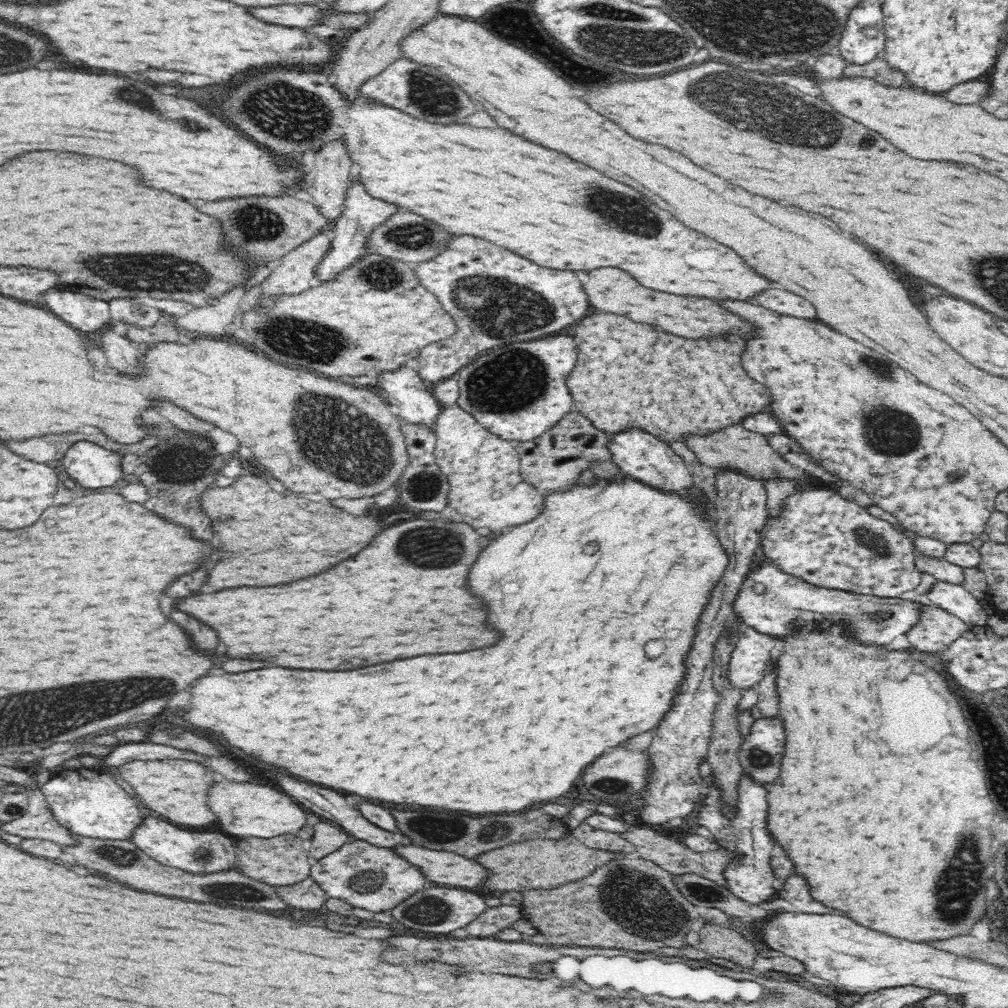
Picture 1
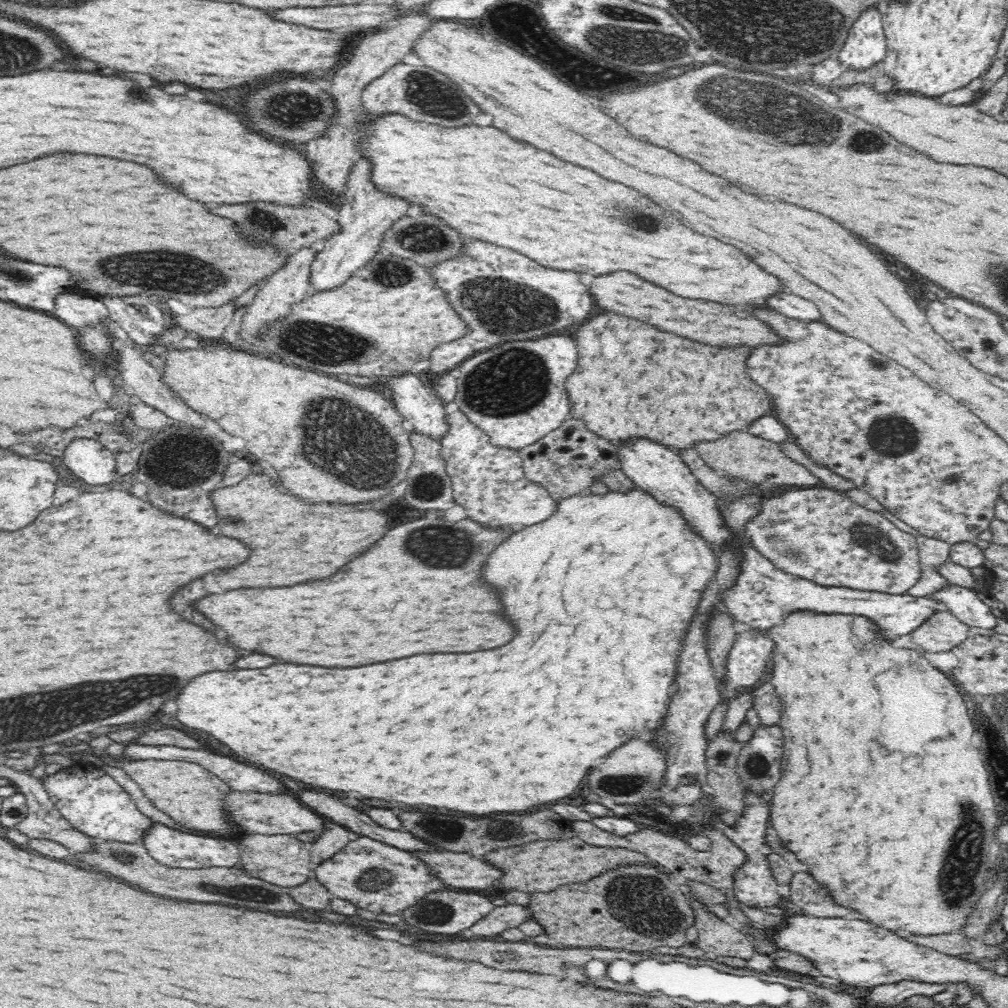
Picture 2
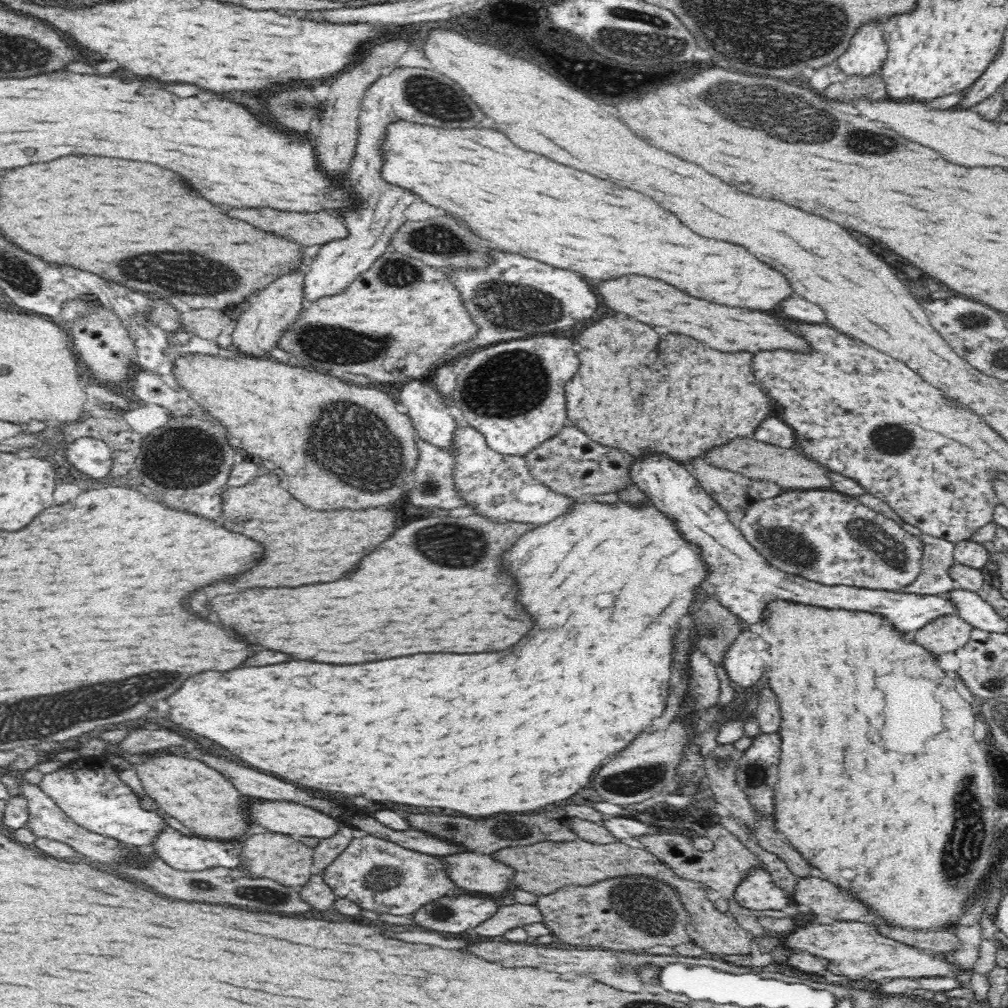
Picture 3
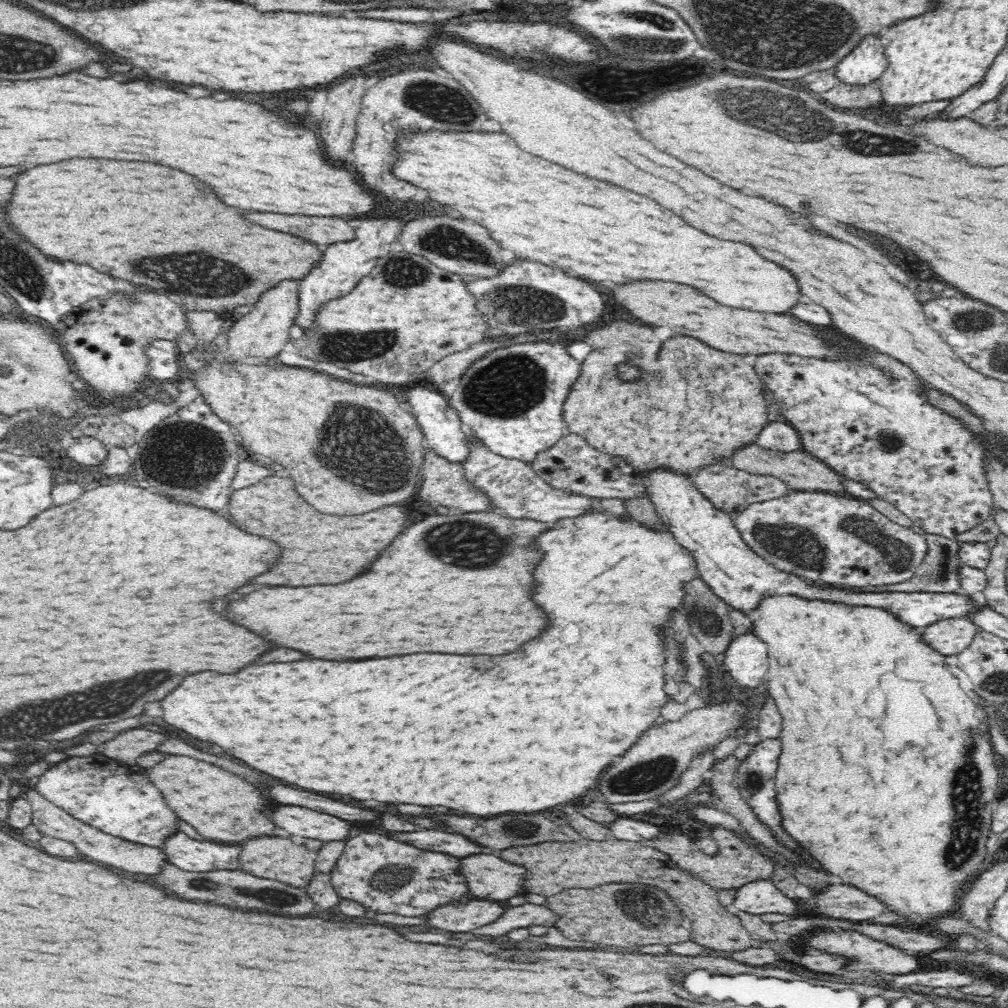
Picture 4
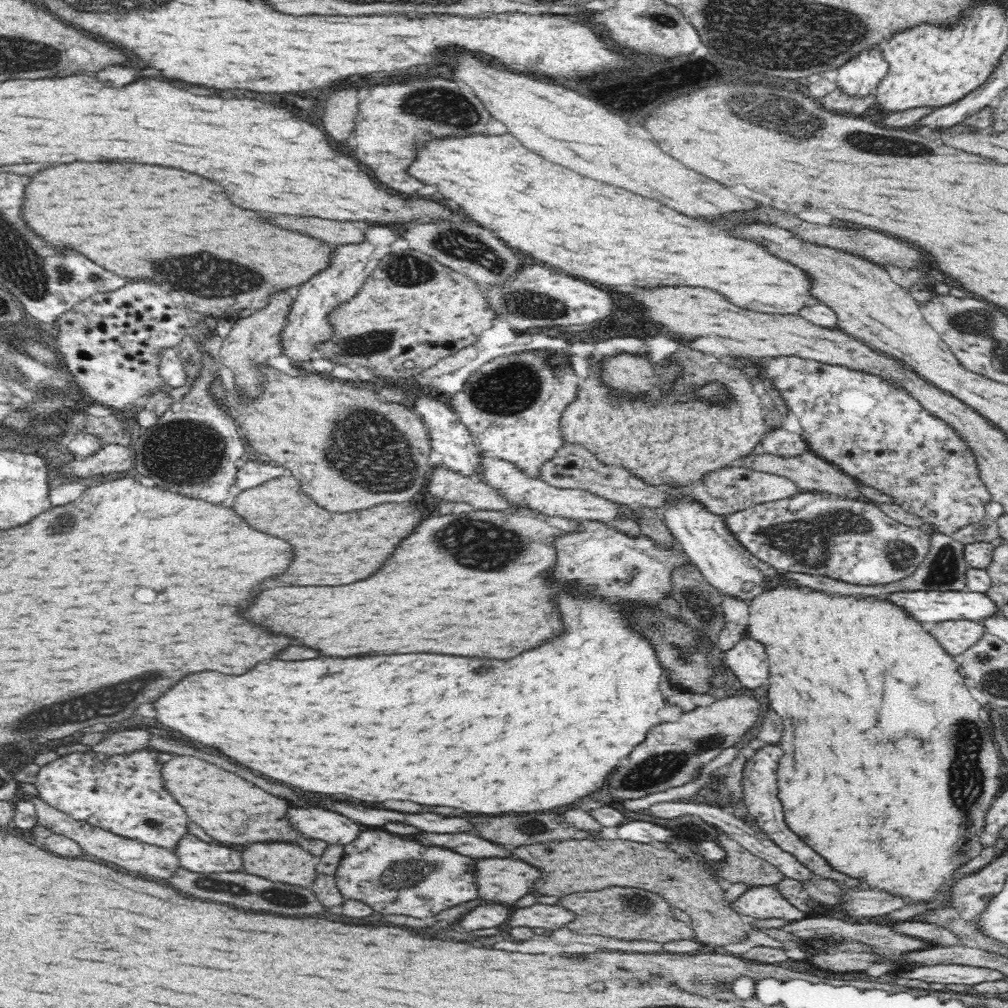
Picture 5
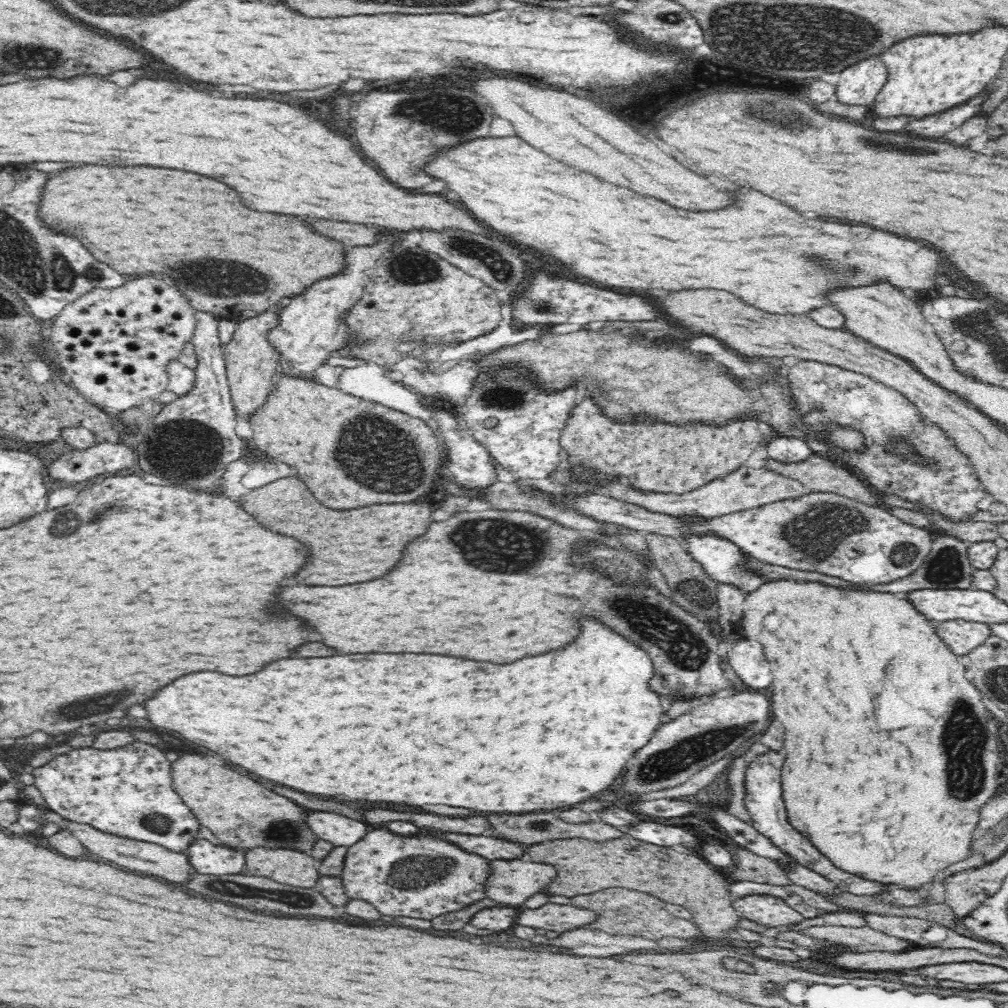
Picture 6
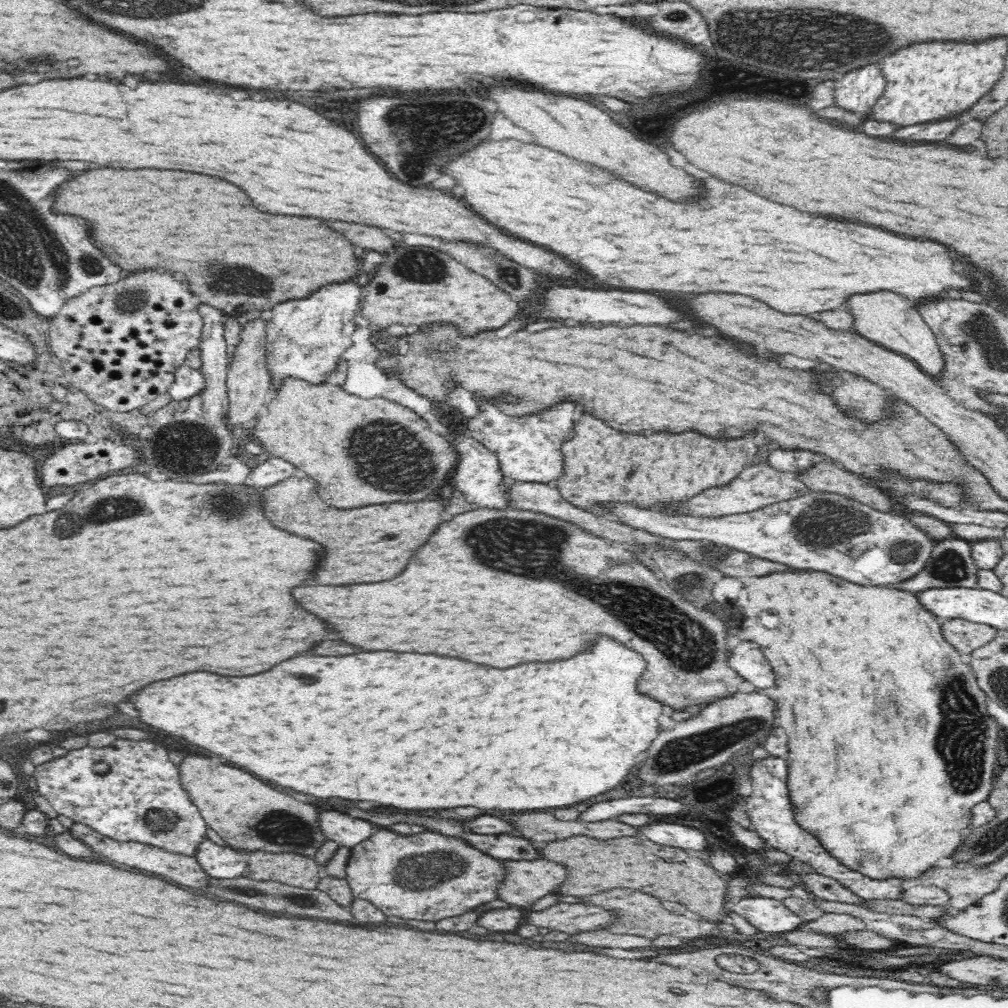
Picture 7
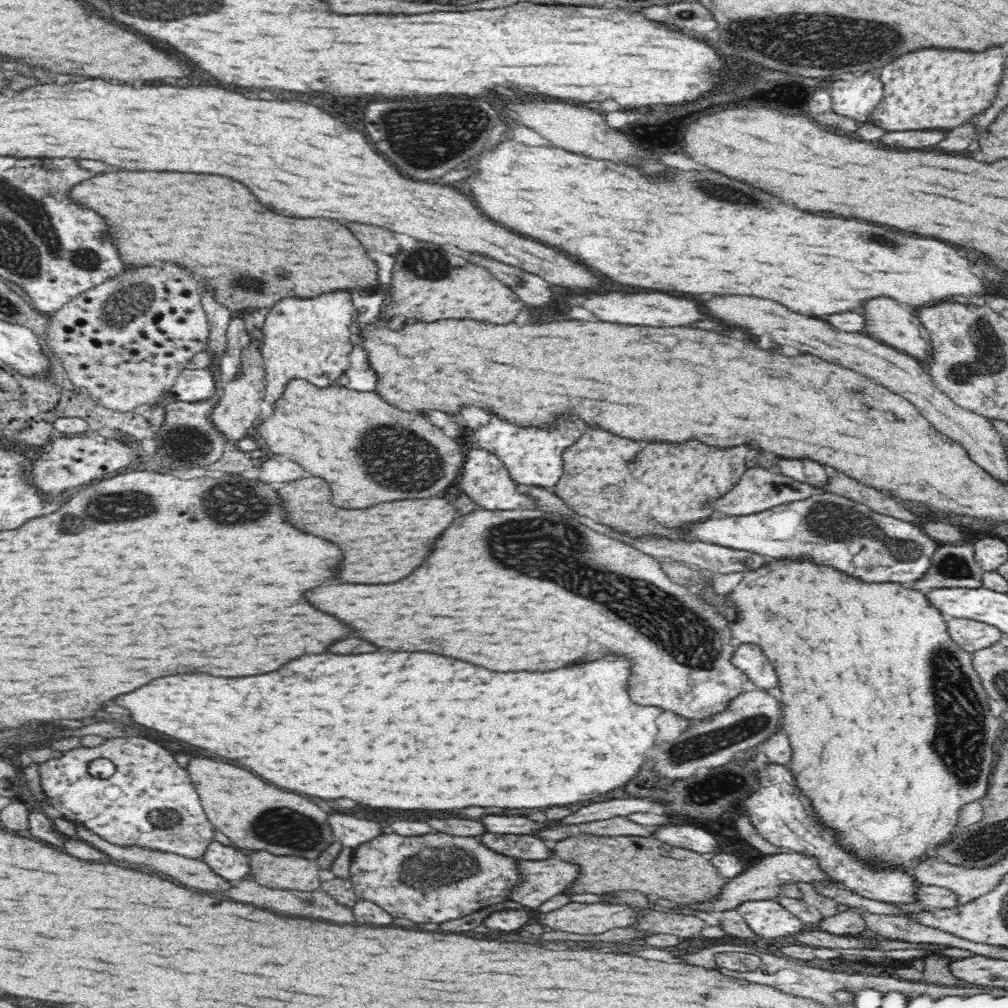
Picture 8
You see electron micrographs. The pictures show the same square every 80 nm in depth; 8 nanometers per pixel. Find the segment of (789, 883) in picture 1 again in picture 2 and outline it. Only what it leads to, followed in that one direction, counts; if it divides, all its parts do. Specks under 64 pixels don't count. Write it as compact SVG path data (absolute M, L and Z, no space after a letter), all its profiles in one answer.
M796 872L790 880L789 900L793 907L799 907L804 915L821 918L856 918L850 908L838 906L830 900L826 890L812 880L812 876Z

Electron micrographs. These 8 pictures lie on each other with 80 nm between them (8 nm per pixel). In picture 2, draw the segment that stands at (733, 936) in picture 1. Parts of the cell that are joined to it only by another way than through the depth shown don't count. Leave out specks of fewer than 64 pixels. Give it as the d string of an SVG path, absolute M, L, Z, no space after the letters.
M688 897L694 913L695 928L698 934L698 948L716 956L734 956L749 961L754 956L754 945L746 939L740 929L730 919L720 920L709 914L702 903Z

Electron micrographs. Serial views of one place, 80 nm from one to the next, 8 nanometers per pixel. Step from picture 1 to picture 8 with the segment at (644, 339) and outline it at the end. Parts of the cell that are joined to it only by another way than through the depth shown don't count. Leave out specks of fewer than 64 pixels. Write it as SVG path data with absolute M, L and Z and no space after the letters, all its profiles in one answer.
M588 426L582 438L578 438L578 442L562 452L564 474L558 484L553 486L553 492L574 512L587 516L597 524L621 530L628 536L659 534L672 540L693 540L688 535L678 535L678 529L674 528L712 516L712 509L702 508L702 502L706 498L718 498L726 490L734 488L746 470L748 452L748 446L712 450L698 440L690 440L686 444L634 442L614 436L600 426Z

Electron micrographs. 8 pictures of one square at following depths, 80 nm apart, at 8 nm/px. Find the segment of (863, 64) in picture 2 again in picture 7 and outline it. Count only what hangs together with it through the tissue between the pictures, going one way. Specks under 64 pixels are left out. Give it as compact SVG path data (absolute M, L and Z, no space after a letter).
M870 62L866 66L854 68L833 81L835 105L868 117L886 85L884 73L878 63Z

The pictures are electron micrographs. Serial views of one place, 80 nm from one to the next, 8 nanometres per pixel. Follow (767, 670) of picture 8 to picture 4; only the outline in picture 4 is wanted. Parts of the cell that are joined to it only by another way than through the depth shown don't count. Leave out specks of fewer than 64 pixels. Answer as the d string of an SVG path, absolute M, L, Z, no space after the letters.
M754 633L740 634L724 652L726 674L741 687L757 688L767 668L767 654L767 644Z

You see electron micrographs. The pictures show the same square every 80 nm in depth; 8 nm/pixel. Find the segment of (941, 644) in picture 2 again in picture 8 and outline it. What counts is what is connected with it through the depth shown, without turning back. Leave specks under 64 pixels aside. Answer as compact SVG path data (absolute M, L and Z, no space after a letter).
M965 618L946 619L946 631L962 650L971 654L1004 637L995 626Z

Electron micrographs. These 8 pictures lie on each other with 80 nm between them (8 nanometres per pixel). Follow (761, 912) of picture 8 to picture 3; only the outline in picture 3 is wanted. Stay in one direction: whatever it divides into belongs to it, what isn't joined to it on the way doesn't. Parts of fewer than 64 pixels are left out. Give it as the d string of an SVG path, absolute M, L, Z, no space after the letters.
M764 864L754 866L742 878L742 882L735 890L736 901L740 906L755 911L786 910L788 908L788 895L775 885L771 874Z

